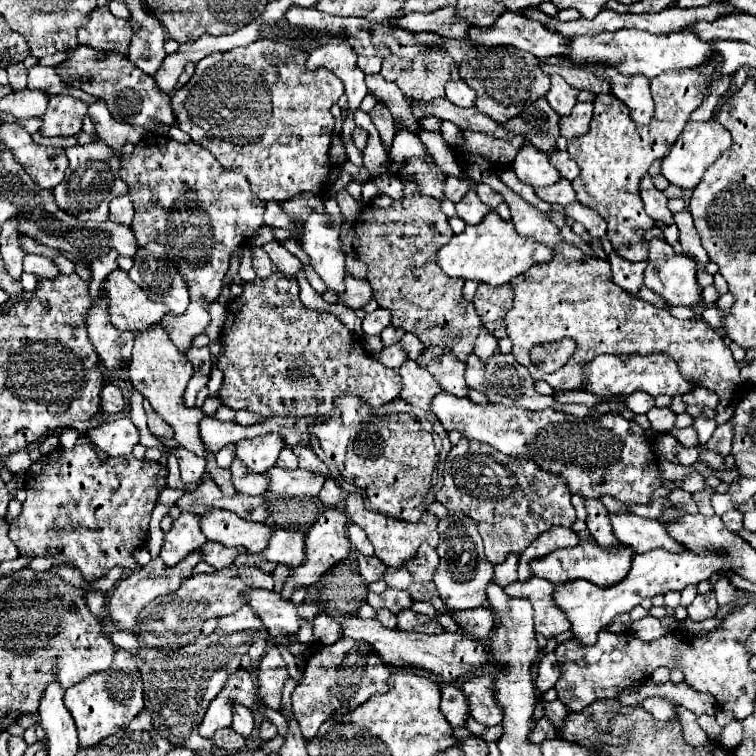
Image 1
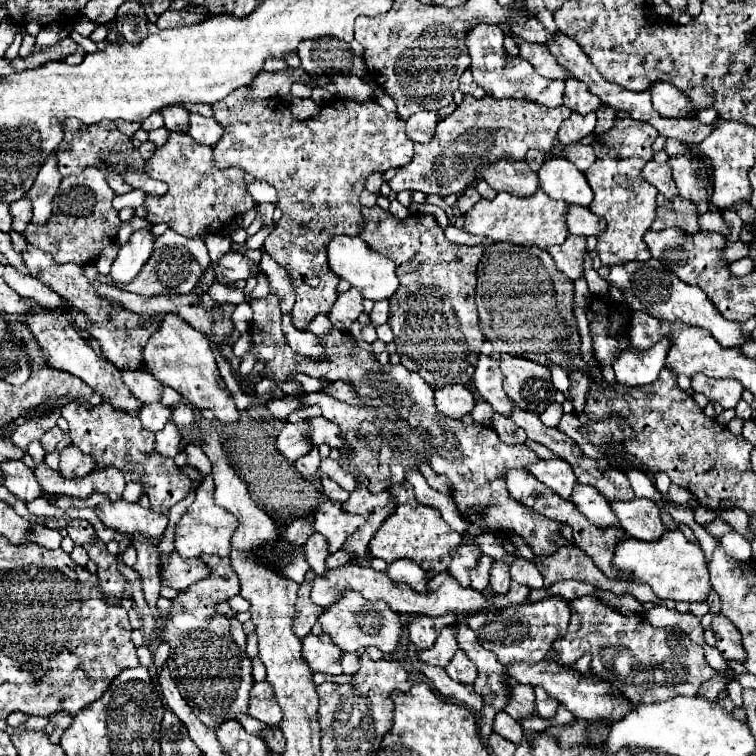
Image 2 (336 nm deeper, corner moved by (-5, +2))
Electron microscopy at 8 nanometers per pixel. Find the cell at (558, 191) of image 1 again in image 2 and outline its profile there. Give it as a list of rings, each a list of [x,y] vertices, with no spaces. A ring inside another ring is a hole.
[[[499,160],[497,164],[485,166],[481,170],[483,180],[493,186],[497,192],[511,192],[515,196],[529,196],[537,190],[537,180],[529,170],[527,162],[507,162]]]

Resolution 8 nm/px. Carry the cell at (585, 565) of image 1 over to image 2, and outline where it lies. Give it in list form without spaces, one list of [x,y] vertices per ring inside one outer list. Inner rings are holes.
[[[667,530],[665,536],[655,542],[623,538],[615,546],[613,564],[615,570],[627,574],[633,582],[649,584],[657,598],[671,598],[677,602],[701,602],[711,590],[703,550],[697,544],[689,542],[683,532]]]

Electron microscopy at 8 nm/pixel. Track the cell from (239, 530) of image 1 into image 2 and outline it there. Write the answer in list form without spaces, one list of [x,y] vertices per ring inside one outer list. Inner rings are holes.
[[[311,534],[303,544],[303,556],[315,574],[325,574],[325,558],[329,556],[327,540],[321,534]]]

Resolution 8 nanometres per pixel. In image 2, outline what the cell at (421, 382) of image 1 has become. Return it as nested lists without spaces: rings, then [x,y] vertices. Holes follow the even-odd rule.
[[[453,384],[453,386],[443,386],[435,390],[435,406],[441,414],[457,420],[473,410],[475,398],[471,390],[465,388],[463,384]]]

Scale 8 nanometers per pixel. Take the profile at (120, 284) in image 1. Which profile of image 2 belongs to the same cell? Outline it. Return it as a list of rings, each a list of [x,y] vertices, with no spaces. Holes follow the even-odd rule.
[[[165,314],[159,320],[159,330],[155,330],[155,334],[151,334],[151,338],[147,340],[147,346],[143,346],[143,360],[149,368],[149,372],[163,386],[177,390],[181,396],[187,398],[189,404],[193,404],[197,408],[213,410],[215,418],[221,422],[239,420],[235,400],[219,378],[217,362],[213,358],[207,338],[199,330],[195,330],[191,324],[187,324],[183,318],[179,318],[175,314]]]

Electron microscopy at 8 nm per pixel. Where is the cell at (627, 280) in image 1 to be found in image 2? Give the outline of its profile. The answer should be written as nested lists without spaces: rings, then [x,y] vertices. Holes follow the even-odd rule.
[[[591,252],[591,256],[593,256],[595,270],[611,286],[615,286],[623,292],[625,302],[633,310],[647,312],[647,314],[651,314],[653,318],[659,318],[659,320],[683,322],[683,324],[705,328],[723,348],[735,348],[735,346],[741,346],[743,342],[749,340],[749,336],[745,336],[741,332],[737,322],[729,322],[719,314],[719,310],[711,304],[711,300],[705,296],[705,292],[701,288],[689,286],[689,284],[681,282],[671,270],[657,266],[657,258],[651,258],[647,262],[627,262],[623,266],[603,266],[597,252]]]

